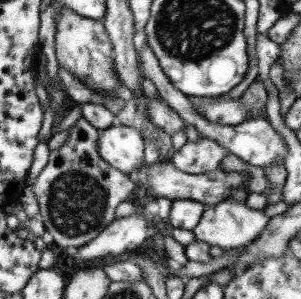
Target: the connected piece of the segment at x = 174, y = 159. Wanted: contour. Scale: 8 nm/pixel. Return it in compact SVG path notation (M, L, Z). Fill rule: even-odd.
M200 136L196 143L187 142L178 151L172 151L170 162L182 172L200 174L222 169L220 163L229 152L217 142Z

